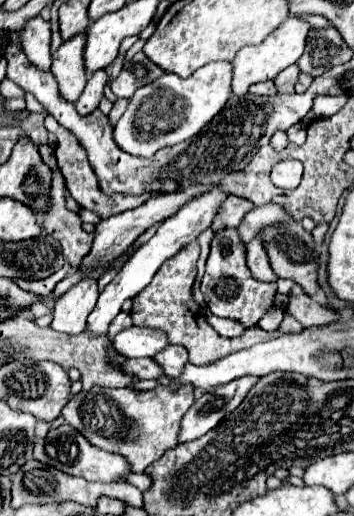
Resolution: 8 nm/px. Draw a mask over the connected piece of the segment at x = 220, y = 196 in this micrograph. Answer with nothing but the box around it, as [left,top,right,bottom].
[86,187,228,337]

